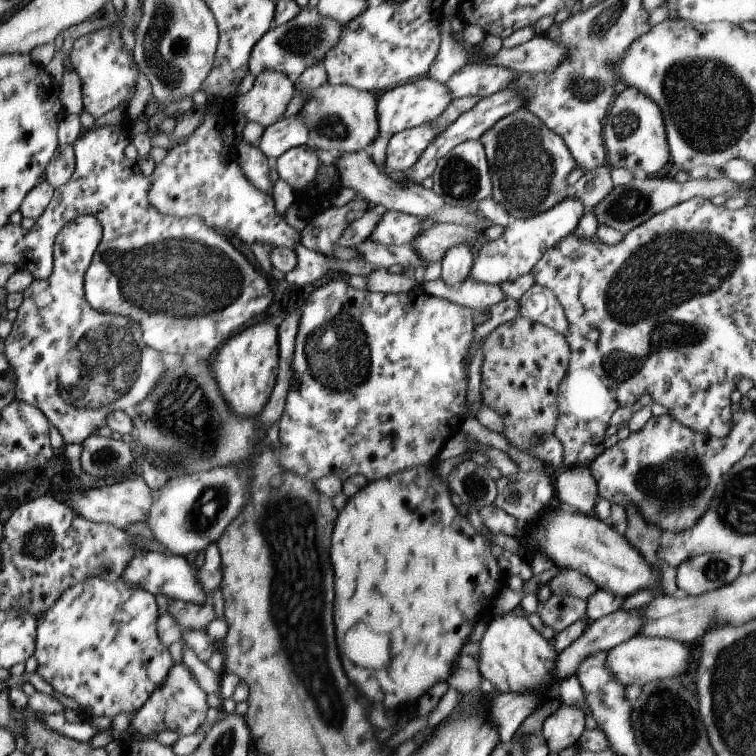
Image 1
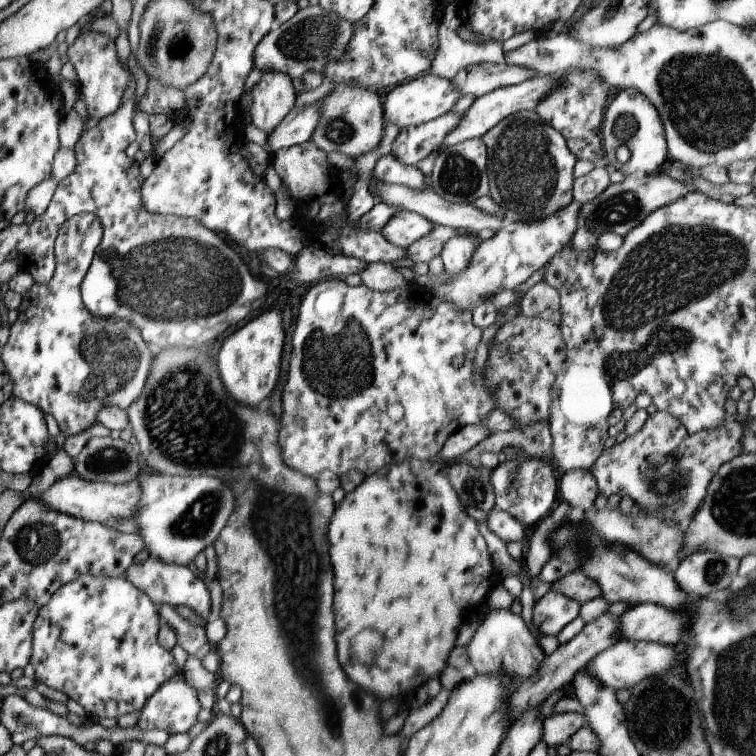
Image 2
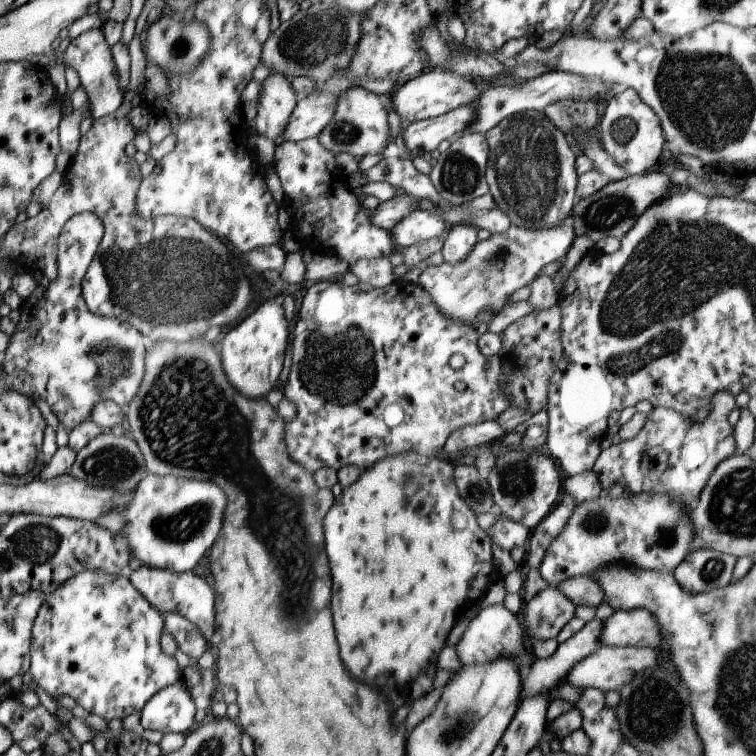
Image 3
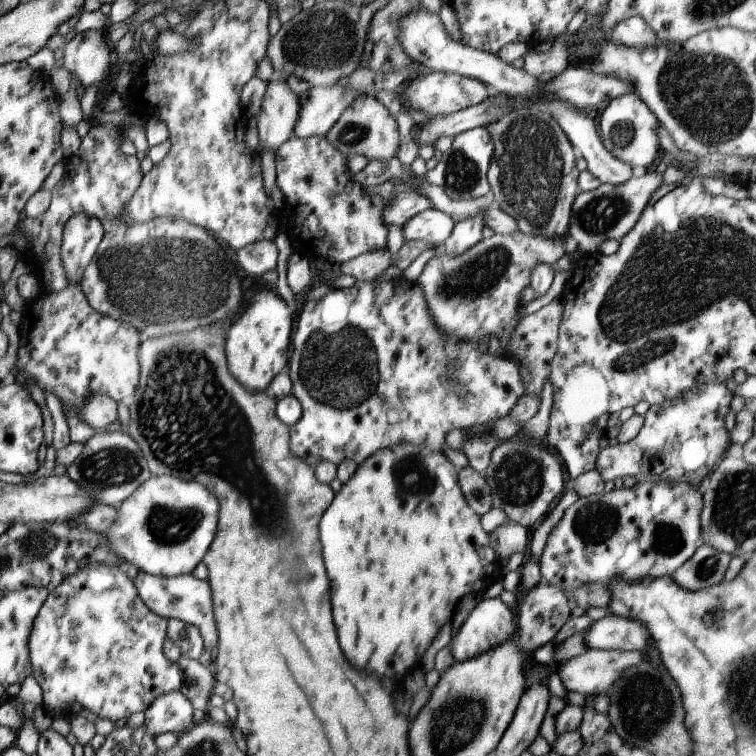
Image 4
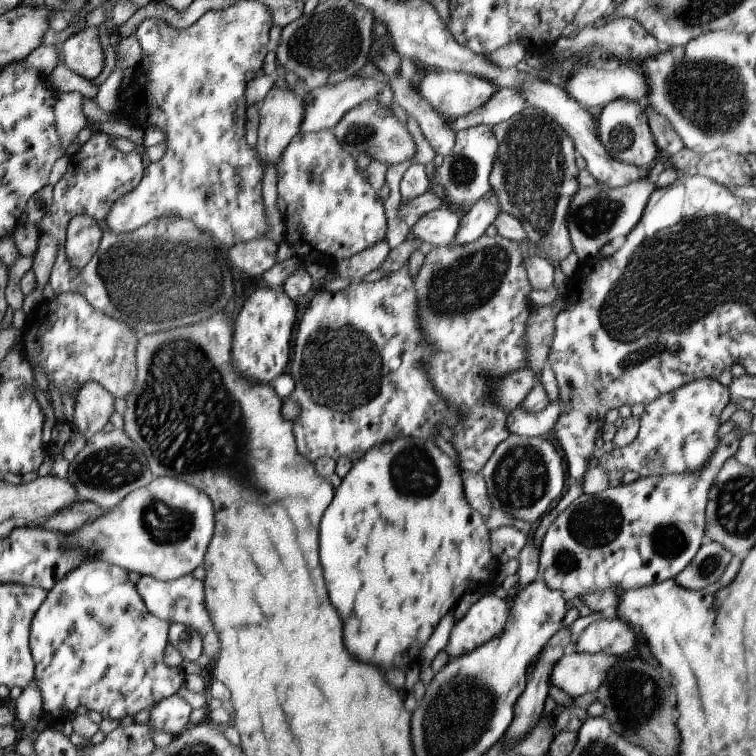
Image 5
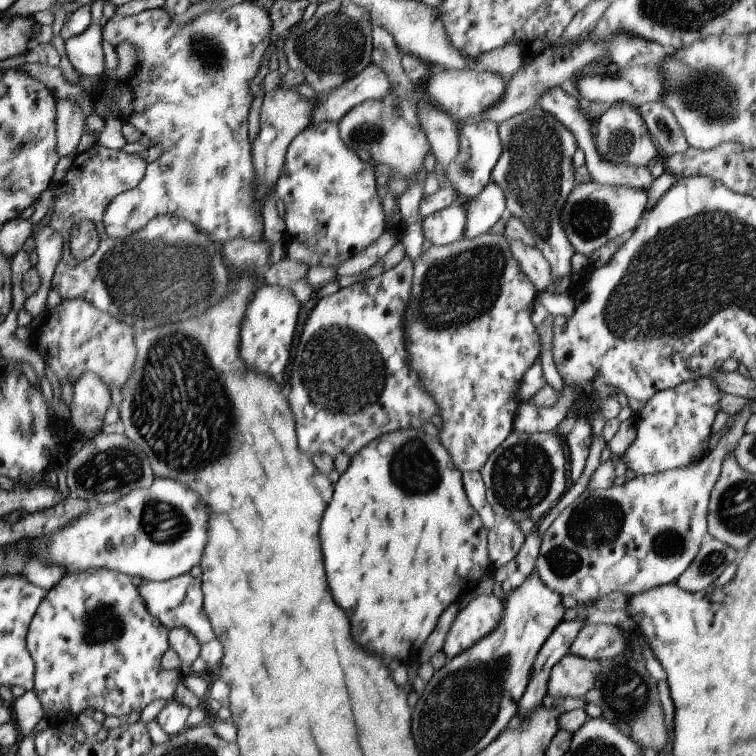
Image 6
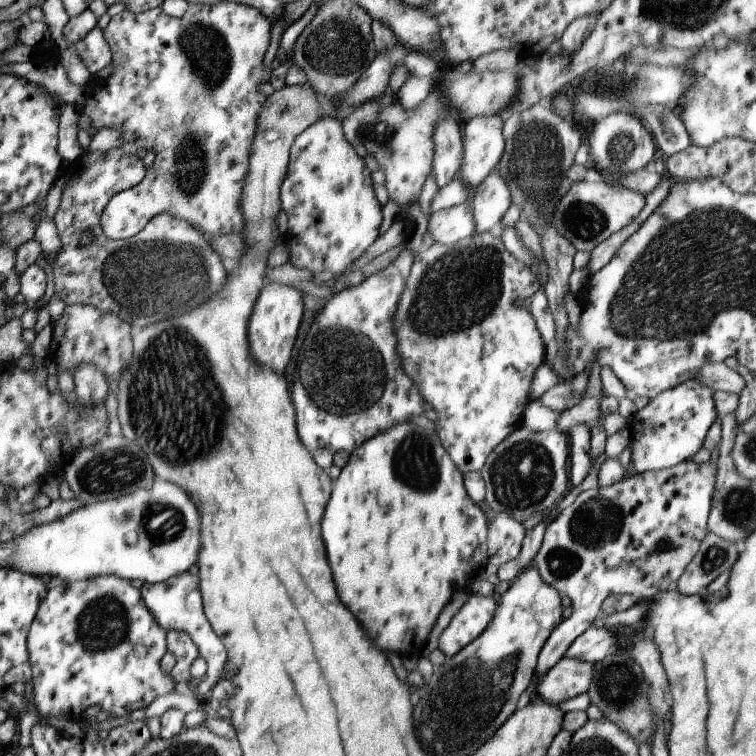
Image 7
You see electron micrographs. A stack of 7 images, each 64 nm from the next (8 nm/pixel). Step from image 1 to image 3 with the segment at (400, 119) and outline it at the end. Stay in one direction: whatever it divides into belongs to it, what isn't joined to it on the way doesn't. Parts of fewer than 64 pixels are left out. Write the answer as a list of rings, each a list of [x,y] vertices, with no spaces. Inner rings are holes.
[[[423,70],[417,78],[405,82],[403,86],[395,86],[391,92],[391,108],[401,118],[403,124],[413,124],[421,120],[439,118],[447,112],[453,112],[457,108],[463,108],[467,104],[475,104],[479,100],[479,92],[475,92],[475,86],[471,80],[451,74],[451,72],[437,72],[437,70]]]

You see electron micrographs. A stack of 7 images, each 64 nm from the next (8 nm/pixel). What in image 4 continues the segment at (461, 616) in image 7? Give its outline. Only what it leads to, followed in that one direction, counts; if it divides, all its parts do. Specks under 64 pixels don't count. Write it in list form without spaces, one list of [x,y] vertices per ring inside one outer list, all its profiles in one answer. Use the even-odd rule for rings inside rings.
[[[483,598],[481,604],[477,604],[469,618],[463,622],[463,626],[459,628],[459,632],[453,636],[451,642],[451,654],[455,658],[455,662],[465,662],[465,660],[473,660],[475,656],[481,656],[501,644],[505,644],[509,638],[513,638],[517,632],[517,624],[515,624],[515,612],[511,608],[507,608],[499,598],[487,600]]]

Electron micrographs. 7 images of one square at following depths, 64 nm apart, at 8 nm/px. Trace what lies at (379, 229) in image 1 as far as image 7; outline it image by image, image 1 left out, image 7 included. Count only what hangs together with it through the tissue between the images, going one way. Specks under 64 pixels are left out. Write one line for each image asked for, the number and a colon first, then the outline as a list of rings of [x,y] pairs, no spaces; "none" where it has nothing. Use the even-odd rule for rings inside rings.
2: [[[399,210],[397,214],[393,214],[387,224],[383,226],[383,230],[379,230],[383,234],[383,238],[399,248],[409,248],[415,240],[423,238],[425,234],[429,234],[435,226],[431,222],[427,222],[423,216],[411,214],[411,212],[403,212]]]
3: [[[411,210],[405,218],[395,222],[395,226],[389,230],[389,234],[395,240],[397,250],[403,250],[417,242],[441,238],[445,228],[447,226],[441,216],[433,216],[433,214],[427,214],[421,210]]]
4: [[[423,210],[409,218],[407,224],[403,224],[403,244],[405,242],[425,242],[427,246],[439,246],[447,240],[451,234],[455,222],[451,216],[439,212],[439,210]]]
5: [[[437,208],[431,210],[427,214],[423,214],[421,218],[417,218],[417,222],[413,226],[409,226],[409,232],[421,240],[421,242],[429,242],[433,246],[449,246],[455,238],[459,226],[459,212],[451,210],[451,208]]]
6: [[[455,200],[451,206],[423,218],[423,238],[433,246],[449,246],[463,238],[465,230],[465,204]]]
7: [[[469,202],[429,214],[427,232],[435,244],[453,246],[459,240],[473,236],[473,208]]]

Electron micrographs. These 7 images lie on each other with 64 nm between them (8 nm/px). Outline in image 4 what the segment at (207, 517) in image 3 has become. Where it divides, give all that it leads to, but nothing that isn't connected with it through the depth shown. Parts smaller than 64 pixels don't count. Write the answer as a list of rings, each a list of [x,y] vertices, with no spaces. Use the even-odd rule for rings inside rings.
[[[173,476],[147,478],[117,508],[119,508],[117,520],[103,534],[107,536],[115,556],[121,558],[123,568],[129,564],[135,564],[139,572],[147,572],[151,576],[175,578],[175,576],[191,574],[193,568],[201,562],[203,554],[207,552],[217,528],[217,498],[205,486],[197,482],[183,482]]]

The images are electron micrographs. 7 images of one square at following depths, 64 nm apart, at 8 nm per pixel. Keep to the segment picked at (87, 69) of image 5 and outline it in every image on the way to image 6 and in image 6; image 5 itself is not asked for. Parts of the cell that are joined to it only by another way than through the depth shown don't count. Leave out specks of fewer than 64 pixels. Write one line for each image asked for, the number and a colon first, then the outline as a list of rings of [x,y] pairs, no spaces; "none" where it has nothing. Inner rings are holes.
6: [[[101,24],[87,26],[81,34],[75,34],[63,42],[65,56],[73,70],[81,76],[103,74],[103,52],[101,52],[103,28]]]

